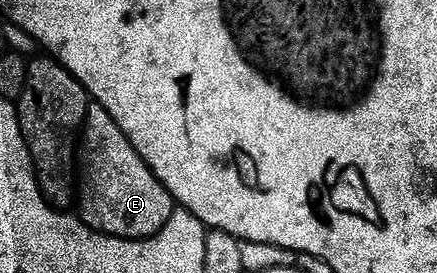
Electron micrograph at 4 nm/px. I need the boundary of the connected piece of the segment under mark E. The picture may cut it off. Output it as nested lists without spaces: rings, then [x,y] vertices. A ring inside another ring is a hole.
[[[88,103],[81,129],[81,191],[77,196],[77,212],[83,223],[107,236],[144,240],[157,234],[176,211],[175,199],[149,170],[129,138],[121,134],[121,126],[100,104]]]

